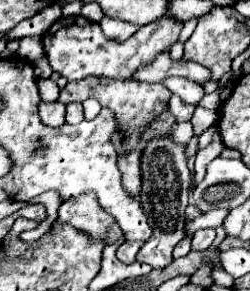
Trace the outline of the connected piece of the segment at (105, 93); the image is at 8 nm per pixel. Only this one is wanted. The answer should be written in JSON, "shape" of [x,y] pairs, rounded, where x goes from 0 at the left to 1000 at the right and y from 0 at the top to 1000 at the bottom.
{"shape":[[[352,265],[328,278],[272,278],[272,292],[240,313],[232,347],[272,361],[296,347],[336,347],[352,333],[376,333],[400,347],[408,368],[456,381],[464,409],[488,423],[488,443],[504,450],[504,478],[496,498],[504,505],[536,505],[552,491],[552,464],[576,443],[568,430],[584,430],[592,416],[608,416],[616,402],[632,402],[640,388],[672,381],[672,340],[680,340],[680,313],[656,292],[600,292],[600,285],[568,285],[568,278],[504,278],[504,271],[424,271],[424,265]]]}

